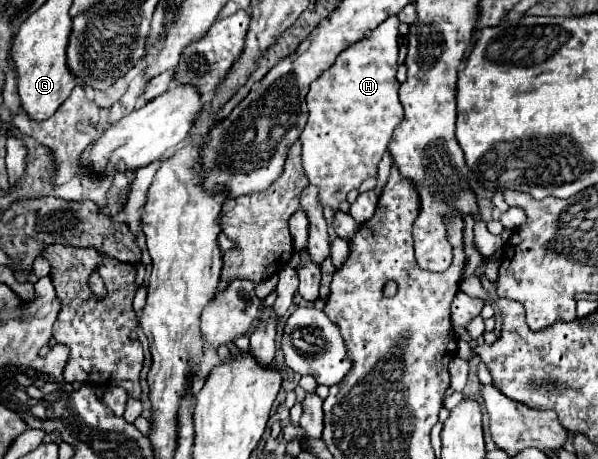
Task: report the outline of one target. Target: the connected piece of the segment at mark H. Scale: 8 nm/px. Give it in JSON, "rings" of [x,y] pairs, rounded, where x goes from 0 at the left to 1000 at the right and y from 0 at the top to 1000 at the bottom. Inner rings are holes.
{"rings":[[[651,35],[637,48],[614,83],[587,96],[574,109],[560,139],[547,148],[523,183],[513,205],[517,261],[503,288],[507,314],[507,366],[517,388],[517,401],[533,410],[537,449],[557,453],[567,462],[570,440],[577,440],[580,423],[604,405],[614,388],[630,388],[630,362],[647,331],[657,283],[674,266],[674,231],[667,222],[667,179],[661,170],[664,157],[664,83],[667,83],[667,39]]]}

